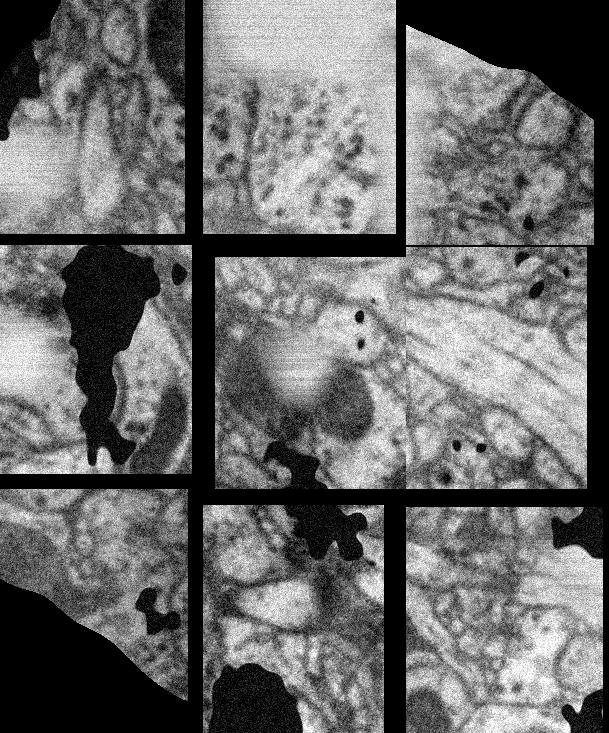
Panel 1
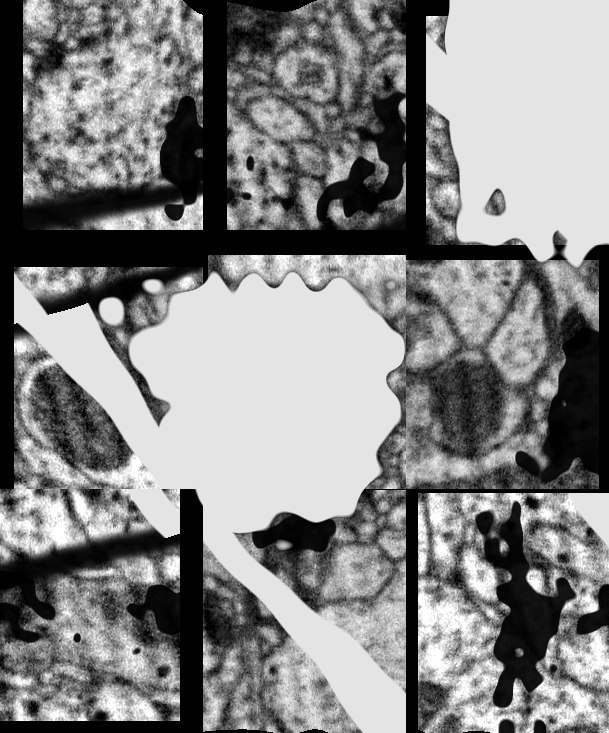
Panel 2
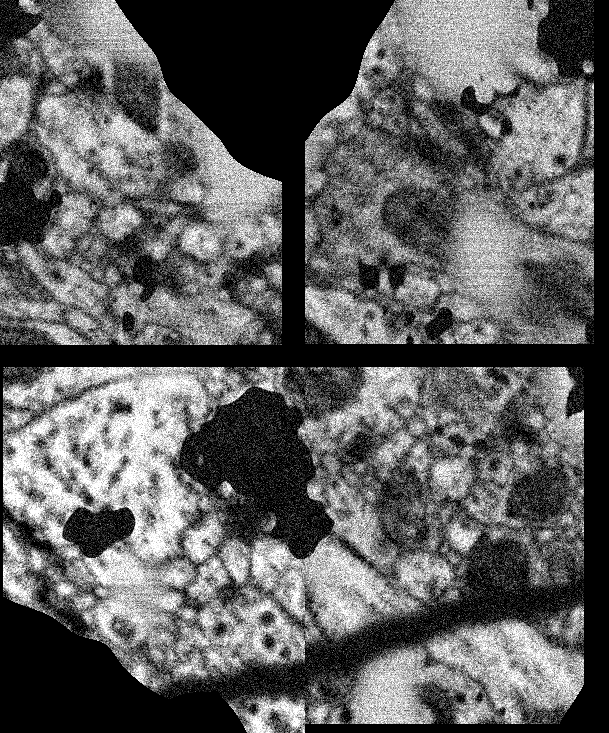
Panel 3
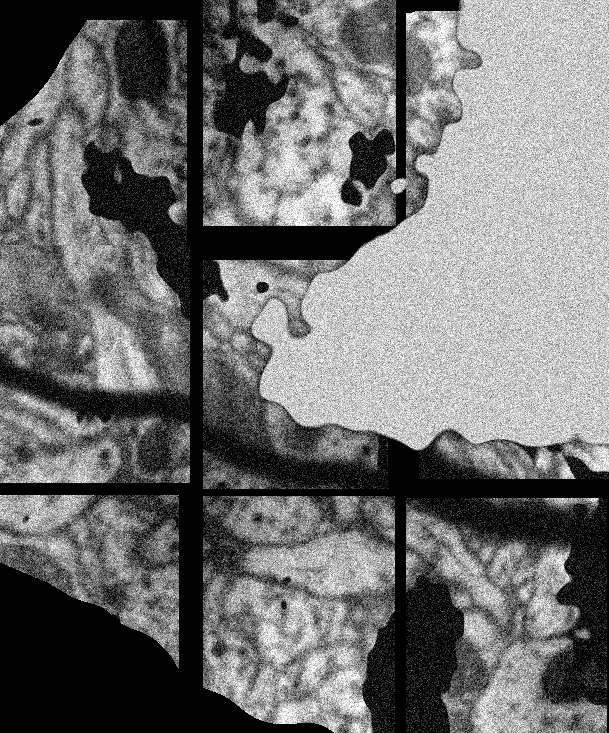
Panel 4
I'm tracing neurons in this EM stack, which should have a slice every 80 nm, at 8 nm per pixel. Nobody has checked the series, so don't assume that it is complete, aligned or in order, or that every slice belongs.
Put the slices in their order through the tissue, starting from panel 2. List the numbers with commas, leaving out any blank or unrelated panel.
2, 3, 1, 4

